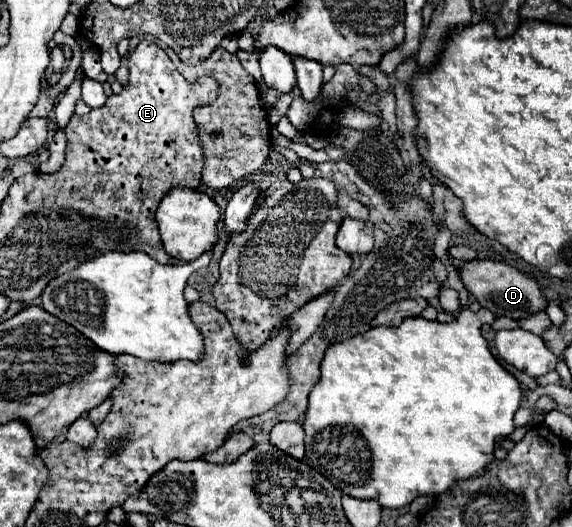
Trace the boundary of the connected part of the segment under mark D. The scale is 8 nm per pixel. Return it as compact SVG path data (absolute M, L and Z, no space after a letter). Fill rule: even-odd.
M472 260L464 268L460 268L460 278L462 278L464 286L476 296L480 306L490 310L494 316L508 316L514 320L522 320L532 314L544 312L548 306L548 300L542 294L542 290L538 288L536 280L504 262Z

